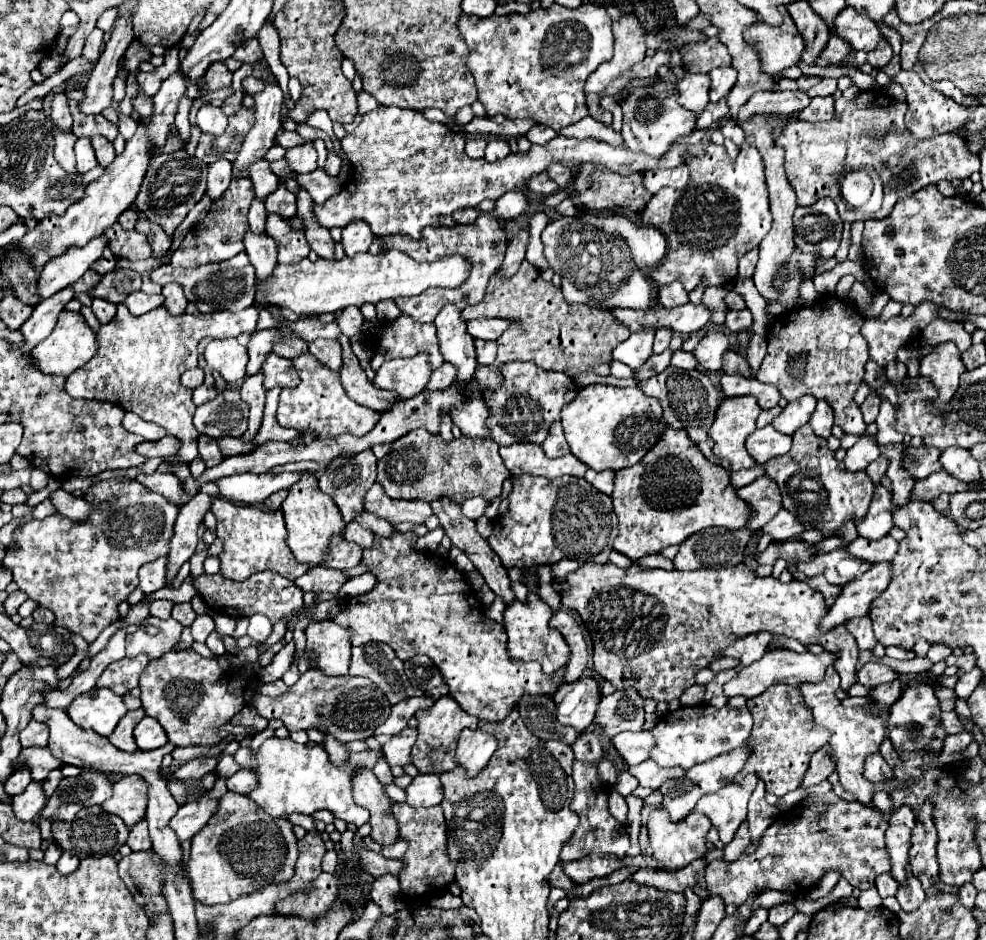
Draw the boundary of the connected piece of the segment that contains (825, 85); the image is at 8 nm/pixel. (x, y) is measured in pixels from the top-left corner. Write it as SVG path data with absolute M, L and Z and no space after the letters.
M821 79L815 87L811 87L807 91L809 97L827 97L827 95L833 95L837 91L837 81L835 79Z

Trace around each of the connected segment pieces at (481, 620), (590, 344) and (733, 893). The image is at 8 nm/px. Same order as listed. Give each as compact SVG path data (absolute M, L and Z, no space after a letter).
M407 531L395 533L393 537L375 537L373 545L363 549L361 563L369 567L377 583L369 593L347 599L345 609L331 619L341 627L351 629L351 645L383 641L393 647L401 661L407 661L419 653L427 655L441 669L443 681L451 689L451 697L461 705L463 711L481 721L503 721L523 693L553 695L559 685L563 685L565 671L559 669L553 675L545 675L537 663L513 661L507 655L503 625L485 617L483 605L475 599L469 585L465 583L467 577L457 567L453 567L453 561L449 557L437 555L433 551L417 551L415 541L417 535L413 531Z
M523 261L519 271L511 279L503 279L499 271L491 277L487 295L479 305L467 307L461 311L461 319L477 319L477 317L501 317L517 321L513 323L499 339L497 339L497 359L489 367L477 367L475 381L467 387L469 391L485 393L489 389L497 389L501 385L501 375L497 371L499 365L507 361L531 361L549 371L563 371L569 377L577 377L585 371L597 375L609 375L611 351L623 343L631 333L627 327L619 325L607 309L593 309L589 305L577 305L565 301L559 287L541 279L541 271L533 267L529 261Z
M833 791L805 799L803 807L799 805L799 815L787 817L787 823L775 821L767 827L753 855L741 855L733 863L723 859L709 863L705 871L707 889L719 895L725 905L741 905L749 895L755 893L755 887L761 891L777 889L803 893L831 869L837 869L853 887L859 887L861 891L871 889L877 875L891 871L885 849L887 827L889 815L881 813L879 809L863 807L857 801L847 803Z

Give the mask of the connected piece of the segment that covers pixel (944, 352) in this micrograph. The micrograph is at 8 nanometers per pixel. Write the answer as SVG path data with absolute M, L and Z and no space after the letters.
M943 343L933 347L929 355L921 359L921 375L929 377L939 391L939 399L935 405L945 409L959 387L959 375L965 371L965 363L961 361L961 351L953 343Z

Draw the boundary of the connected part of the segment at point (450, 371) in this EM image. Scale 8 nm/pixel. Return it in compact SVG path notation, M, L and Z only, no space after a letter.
M443 363L441 367L437 367L433 371L433 375L431 375L431 379L429 379L425 389L447 389L453 383L455 373L457 371L455 371L455 367L451 363Z

